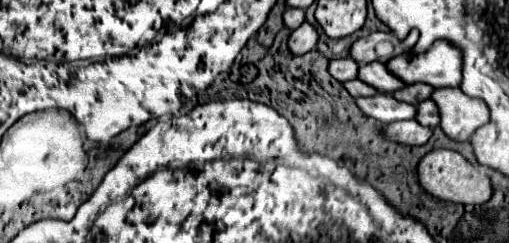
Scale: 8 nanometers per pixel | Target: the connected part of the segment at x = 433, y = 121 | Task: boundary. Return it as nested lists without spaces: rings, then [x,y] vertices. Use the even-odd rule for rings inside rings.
[[[424,100],[418,104],[418,110],[416,110],[416,122],[420,122],[422,126],[428,126],[428,128],[436,128],[440,124],[440,118],[438,118],[438,108],[432,100]]]

